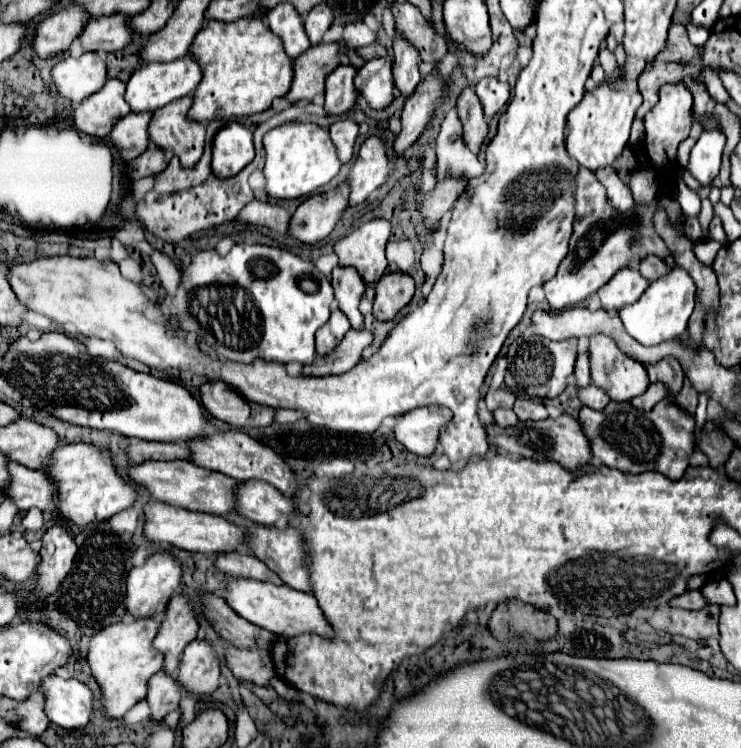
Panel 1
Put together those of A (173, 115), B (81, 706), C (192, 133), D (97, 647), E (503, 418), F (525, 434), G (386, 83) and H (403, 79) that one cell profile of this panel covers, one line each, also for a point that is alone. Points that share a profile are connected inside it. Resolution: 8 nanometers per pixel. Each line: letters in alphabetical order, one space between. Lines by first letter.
A C
B
D
E
F
G
H

